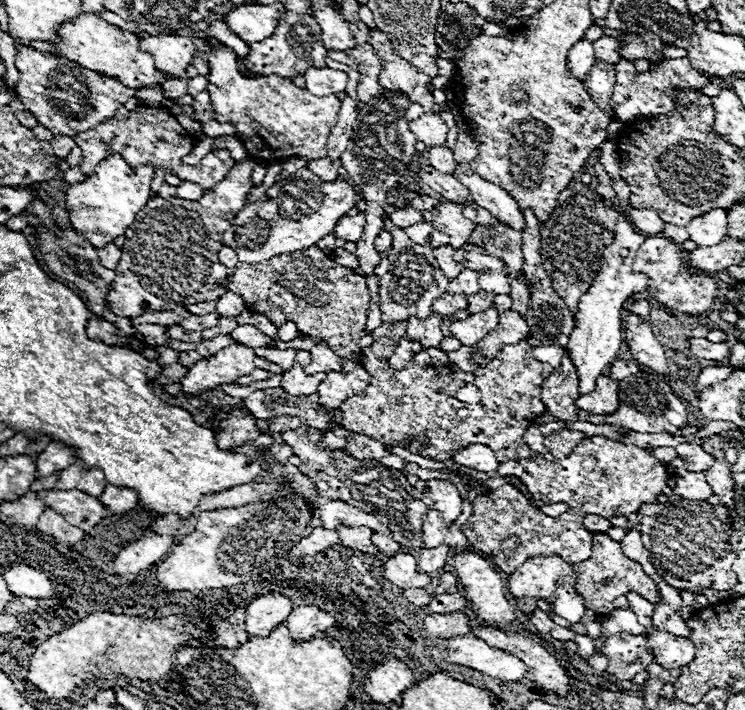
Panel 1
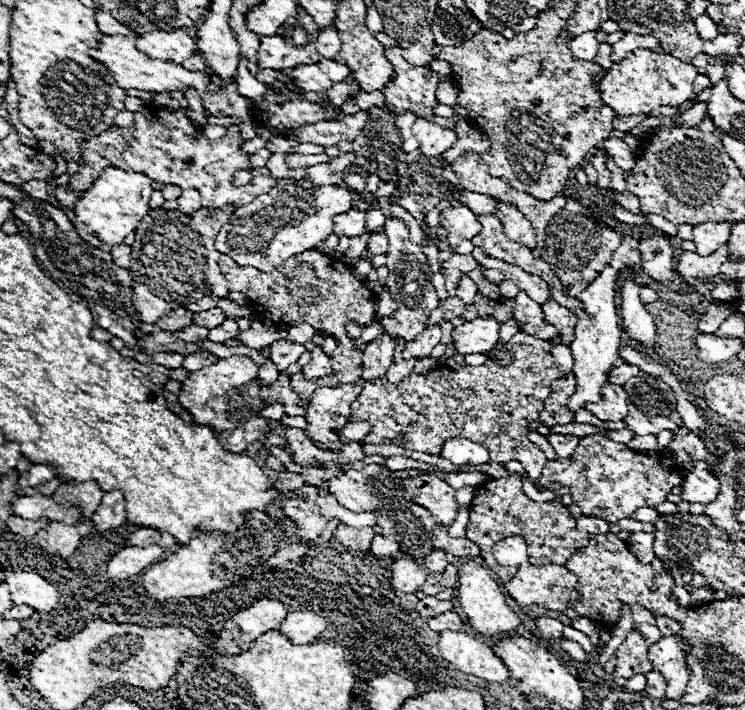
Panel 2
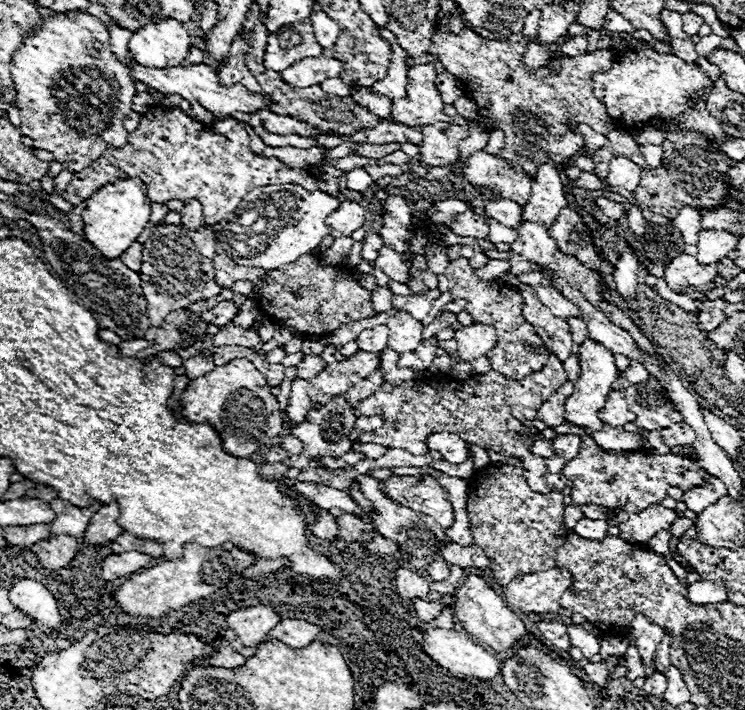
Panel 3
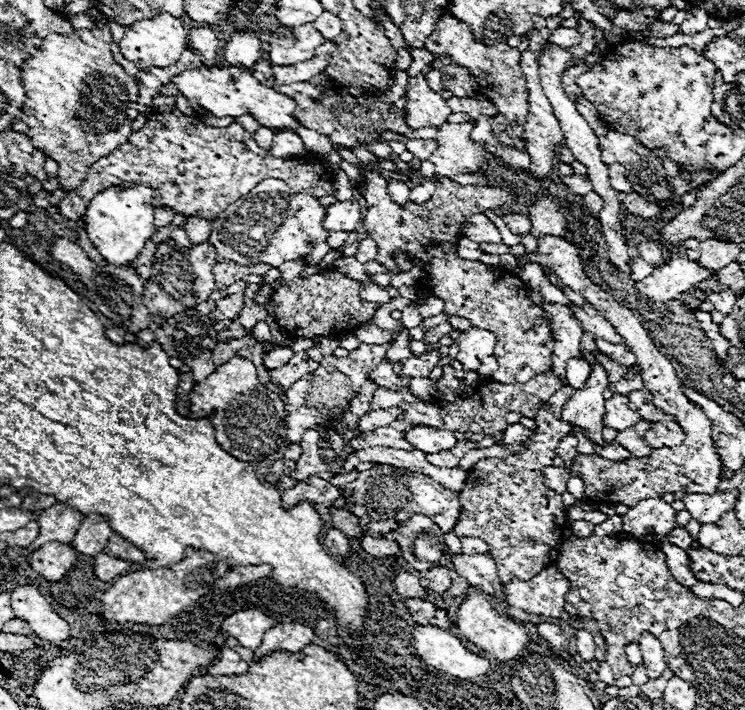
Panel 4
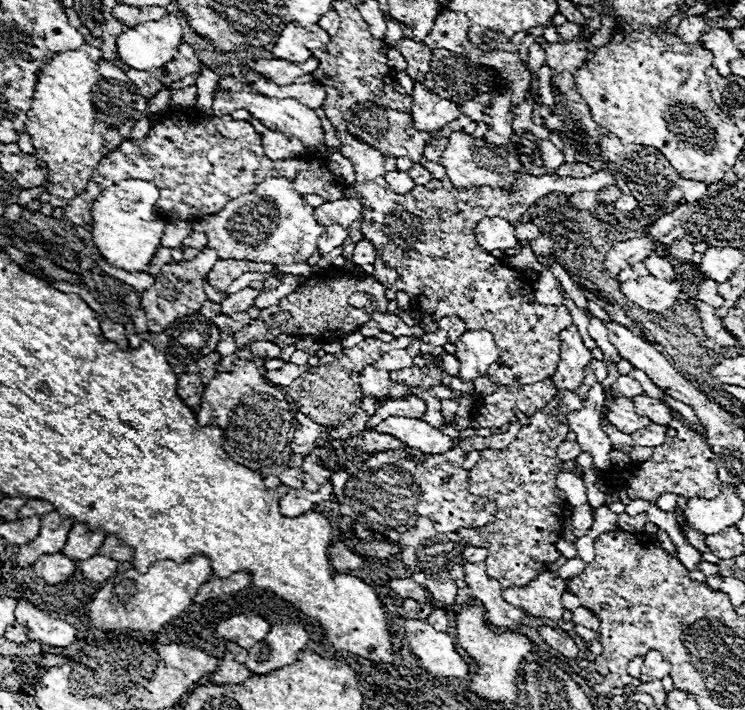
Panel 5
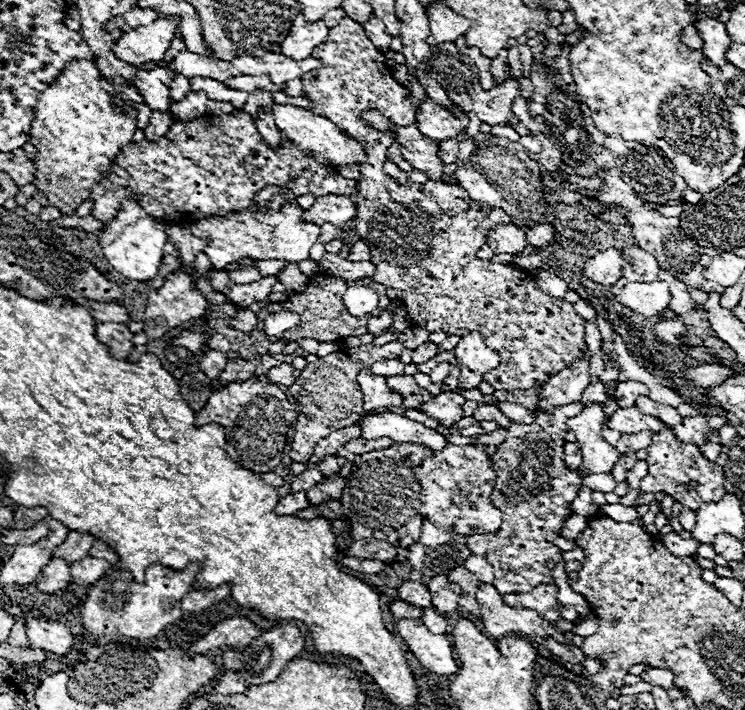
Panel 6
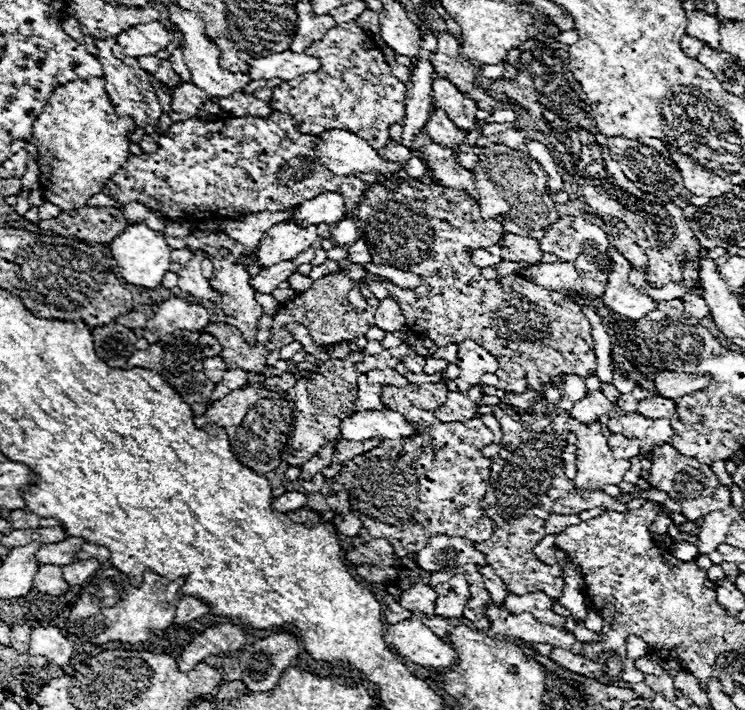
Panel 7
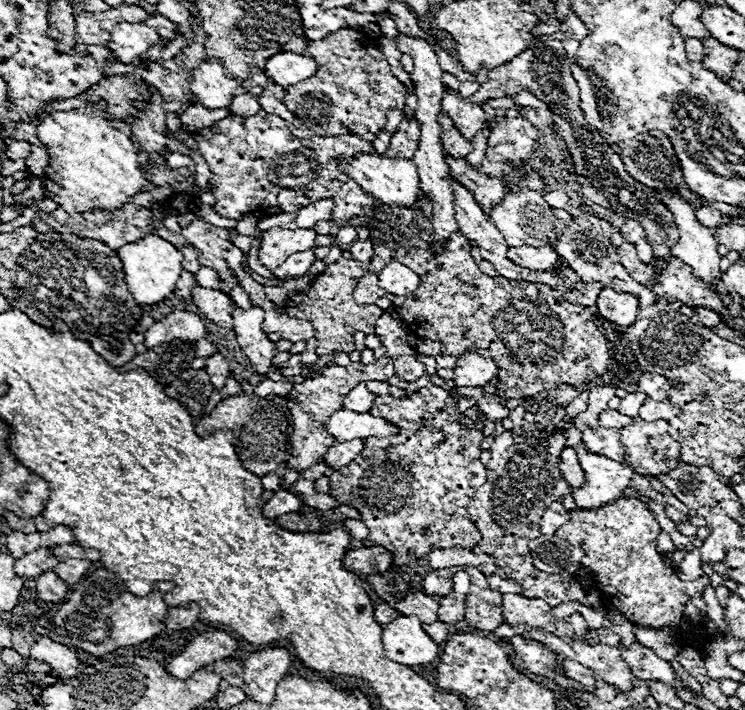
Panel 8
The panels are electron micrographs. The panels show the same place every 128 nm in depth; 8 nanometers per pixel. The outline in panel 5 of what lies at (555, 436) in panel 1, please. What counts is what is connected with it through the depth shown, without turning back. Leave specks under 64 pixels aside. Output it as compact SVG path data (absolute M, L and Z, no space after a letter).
M564 440L560 446L558 446L558 458L560 460L576 460L576 456L582 452L582 448L578 446L578 442L574 440L574 442L568 442L568 440Z

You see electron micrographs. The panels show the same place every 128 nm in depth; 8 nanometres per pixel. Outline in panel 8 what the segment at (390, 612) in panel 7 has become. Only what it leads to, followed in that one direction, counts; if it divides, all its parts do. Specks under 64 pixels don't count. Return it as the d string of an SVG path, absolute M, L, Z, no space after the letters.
M380 604L380 606L376 606L374 614L376 614L376 620L378 620L380 624L388 624L388 622L392 622L394 618L400 616L400 612L398 612L396 608L392 608L390 604Z

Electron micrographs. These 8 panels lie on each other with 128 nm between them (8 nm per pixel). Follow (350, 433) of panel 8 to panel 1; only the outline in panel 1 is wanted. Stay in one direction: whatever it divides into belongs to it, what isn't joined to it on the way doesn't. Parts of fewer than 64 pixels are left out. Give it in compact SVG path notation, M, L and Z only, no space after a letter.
M472 444L464 450L460 450L454 456L454 462L462 464L462 466L468 466L472 470L478 470L478 472L496 472L498 466L500 466L494 452L484 444Z

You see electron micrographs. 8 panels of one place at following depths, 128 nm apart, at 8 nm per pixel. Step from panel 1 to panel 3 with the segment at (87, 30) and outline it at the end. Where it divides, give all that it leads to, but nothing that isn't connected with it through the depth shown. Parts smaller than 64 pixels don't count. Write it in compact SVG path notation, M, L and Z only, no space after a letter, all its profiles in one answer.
M132 60L130 66L130 78L134 82L144 82L148 88L168 96L168 94L180 94L184 100L188 102L200 102L206 110L210 110L216 118L224 118L230 116L232 112L246 112L246 114L256 114L260 108L268 108L270 106L270 98L268 94L256 94L256 92L248 92L242 84L234 84L234 86L220 86L218 84L218 72L206 64L198 64L198 66L170 66L170 68L146 68L140 66L138 62Z

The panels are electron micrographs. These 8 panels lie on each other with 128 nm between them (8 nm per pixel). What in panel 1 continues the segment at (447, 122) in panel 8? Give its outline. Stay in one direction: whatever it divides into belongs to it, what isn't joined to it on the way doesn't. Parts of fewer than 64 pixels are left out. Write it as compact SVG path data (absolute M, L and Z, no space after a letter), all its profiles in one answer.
M372 28L368 42L376 50L376 56L382 60L380 86L384 86L386 90L408 94L412 102L420 102L424 106L424 112L430 112L434 106L434 98L426 90L426 84L430 84L428 74L400 58L400 54L392 48L392 42L384 32Z

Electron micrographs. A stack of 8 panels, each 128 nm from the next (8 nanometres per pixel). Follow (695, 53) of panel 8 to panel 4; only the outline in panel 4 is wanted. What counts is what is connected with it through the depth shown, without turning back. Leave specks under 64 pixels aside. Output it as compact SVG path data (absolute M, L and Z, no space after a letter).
M690 8L686 20L680 24L680 32L694 36L694 34L698 34L698 32L702 32L702 30L706 28L708 18L710 18L710 16L708 16L704 10L700 10L700 8Z

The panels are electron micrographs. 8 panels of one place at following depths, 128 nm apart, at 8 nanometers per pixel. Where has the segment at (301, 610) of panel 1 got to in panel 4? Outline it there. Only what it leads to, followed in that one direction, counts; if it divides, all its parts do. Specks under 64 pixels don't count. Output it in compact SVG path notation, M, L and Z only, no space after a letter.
M288 622L288 624L276 624L272 630L268 630L262 638L262 644L254 652L254 660L264 658L266 654L274 650L284 650L284 652L300 652L304 646L312 644L314 630L304 624Z

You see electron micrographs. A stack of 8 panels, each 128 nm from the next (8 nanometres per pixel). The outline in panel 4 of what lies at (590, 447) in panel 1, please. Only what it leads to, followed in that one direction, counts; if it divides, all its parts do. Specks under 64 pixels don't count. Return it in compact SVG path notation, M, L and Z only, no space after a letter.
M546 234L538 238L538 250L534 254L526 252L524 256L528 256L530 262L540 264L542 268L554 270L554 274L562 280L562 284L566 284L574 292L580 292L586 298L586 302L590 302L616 328L616 332L624 338L624 344L636 354L638 366L642 368L644 386L656 398L656 406L676 416L676 422L686 432L686 440L679 446L653 449L652 454L646 458L628 458L622 462L614 462L614 460L604 460L598 454L576 456L574 464L570 466L570 476L578 476L584 480L584 498L594 502L604 502L604 504L626 504L632 508L640 500L648 500L656 496L662 498L668 492L716 494L716 488L720 482L720 458L710 438L710 422L700 410L700 406L696 406L692 400L686 398L686 394L682 392L682 382L676 376L670 360L666 360L658 352L656 344L648 336L648 330L640 324L640 320L632 314L632 310L616 302L608 292L604 292L586 276L578 250L572 244L568 244L564 238Z

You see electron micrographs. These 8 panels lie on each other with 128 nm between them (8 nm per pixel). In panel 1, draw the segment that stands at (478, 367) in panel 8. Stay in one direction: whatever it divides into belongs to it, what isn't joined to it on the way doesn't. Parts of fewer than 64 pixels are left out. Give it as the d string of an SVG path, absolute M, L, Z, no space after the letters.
M492 304L484 312L476 312L468 316L466 320L452 320L450 324L450 334L460 340L464 346L476 344L480 338L484 338L490 330L498 326L498 310Z

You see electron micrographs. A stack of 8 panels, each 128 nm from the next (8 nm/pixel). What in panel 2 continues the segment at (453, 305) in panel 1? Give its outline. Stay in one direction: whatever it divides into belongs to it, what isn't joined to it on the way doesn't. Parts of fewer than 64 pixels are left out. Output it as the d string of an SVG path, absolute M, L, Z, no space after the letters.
M450 296L446 300L440 300L440 306L436 310L432 310L430 318L428 318L428 326L432 324L442 324L442 322L450 322L456 316L462 316L464 312L464 302L458 296Z

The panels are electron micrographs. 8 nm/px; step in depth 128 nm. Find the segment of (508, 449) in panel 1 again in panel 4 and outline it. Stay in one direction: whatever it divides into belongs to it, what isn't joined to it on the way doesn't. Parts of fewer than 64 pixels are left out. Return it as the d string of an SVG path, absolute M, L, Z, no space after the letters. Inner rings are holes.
M548 370L546 374L540 374L524 384L502 384L496 382L492 378L480 378L476 384L476 390L472 396L462 398L458 396L454 402L444 402L444 400L434 400L434 402L424 402L420 398L416 398L410 388L406 386L404 390L386 390L386 388L378 388L374 394L374 400L370 406L378 406L378 408L402 408L402 414L396 418L396 422L392 422L386 428L374 430L374 432L364 432L364 434L356 434L350 444L354 450L364 450L364 448L372 448L372 446L386 446L386 448L398 448L398 450L416 450L408 440L406 440L406 430L412 426L430 426L430 428L442 428L442 430L450 430L450 432L472 432L472 434L484 434L484 436L492 436L496 444L502 444L502 436L506 430L506 420L504 414L508 414L510 410L518 410L522 416L526 418L534 418L536 412L540 410L540 406L544 404L544 400L548 400L556 390L560 390L562 380ZM544 466L542 468L542 476L544 476L544 486L548 486L550 490L556 490L558 494L564 494L566 492L566 482L570 478L568 468Z

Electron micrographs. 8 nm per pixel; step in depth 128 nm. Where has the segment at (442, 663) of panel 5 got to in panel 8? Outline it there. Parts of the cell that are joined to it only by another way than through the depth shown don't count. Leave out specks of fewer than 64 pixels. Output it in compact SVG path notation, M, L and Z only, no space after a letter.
M400 616L386 624L382 642L388 658L408 666L434 662L440 654L440 646L422 630L416 616Z

